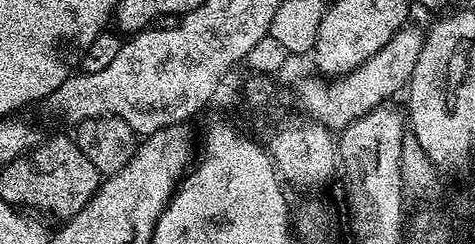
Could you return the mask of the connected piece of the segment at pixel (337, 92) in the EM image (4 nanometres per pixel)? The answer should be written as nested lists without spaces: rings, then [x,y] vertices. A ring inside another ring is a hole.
[[[405,26],[397,34],[393,34],[393,38],[389,38],[389,42],[385,42],[385,46],[381,46],[381,50],[373,54],[373,58],[369,58],[352,72],[331,79],[311,74],[308,80],[301,81],[299,104],[304,108],[302,111],[318,124],[332,130],[342,130],[357,122],[357,118],[369,114],[369,110],[394,101],[394,96],[410,85],[413,66],[417,66],[417,58],[421,55],[424,29],[411,27]]]

